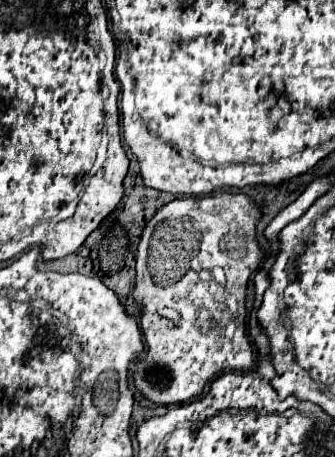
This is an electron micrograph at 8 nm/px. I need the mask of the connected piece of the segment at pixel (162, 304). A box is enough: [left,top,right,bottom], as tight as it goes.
[134,193,264,403]

